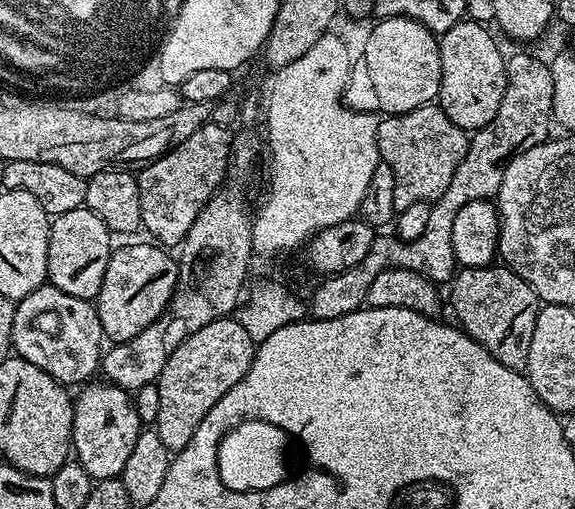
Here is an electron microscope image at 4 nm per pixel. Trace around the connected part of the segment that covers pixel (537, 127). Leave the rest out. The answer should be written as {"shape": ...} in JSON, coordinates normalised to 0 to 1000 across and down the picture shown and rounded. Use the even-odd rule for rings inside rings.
{"shape":[[[913,102],[887,108],[878,120],[878,183],[875,200],[868,200],[868,224],[861,224],[847,248],[830,253],[816,267],[816,293],[809,314],[798,318],[784,350],[784,365],[770,373],[765,389],[751,395],[743,452],[736,452],[736,460],[720,472],[696,472],[687,460],[650,462],[645,491],[638,491],[626,515],[560,548],[565,552],[546,570],[544,583],[536,583],[536,619],[546,629],[574,629],[610,617],[637,595],[635,580],[638,570],[645,570],[645,554],[652,554],[656,540],[675,527],[727,534],[762,562],[772,560],[772,550],[774,556],[786,552],[798,527],[791,491],[784,483],[784,444],[791,444],[791,420],[798,420],[812,397],[863,387],[885,316],[894,306],[906,306],[923,295],[923,287],[937,287],[957,273],[955,244],[960,236],[962,155],[955,126],[934,110],[918,110]]]}

